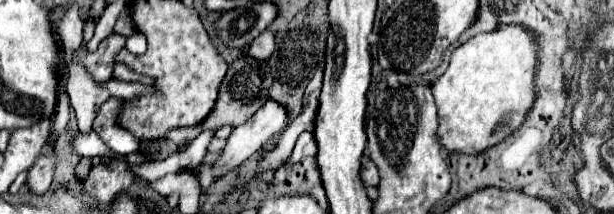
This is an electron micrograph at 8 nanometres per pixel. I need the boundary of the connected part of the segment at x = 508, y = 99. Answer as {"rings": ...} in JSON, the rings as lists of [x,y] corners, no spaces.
{"rings":[[[499,25],[491,33],[479,33],[451,53],[447,71],[433,83],[433,97],[439,109],[437,139],[439,145],[451,153],[475,155],[481,153],[505,137],[509,137],[525,121],[527,111],[535,101],[533,81],[537,75],[539,45],[531,31],[515,25]]]}

